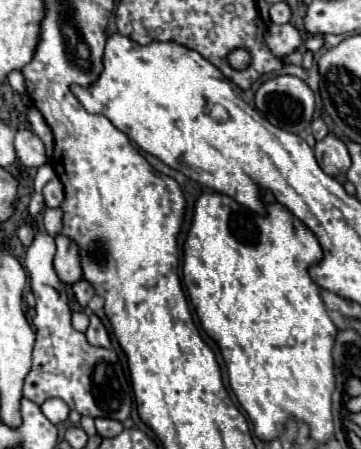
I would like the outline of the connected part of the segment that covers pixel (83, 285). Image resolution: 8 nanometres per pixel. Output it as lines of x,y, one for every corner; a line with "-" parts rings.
83,279
73,285
73,291
75,291
77,301
81,303
81,307
85,307
89,303
89,299
93,297
93,293
95,293
95,289
91,289
91,283
89,281
83,281

